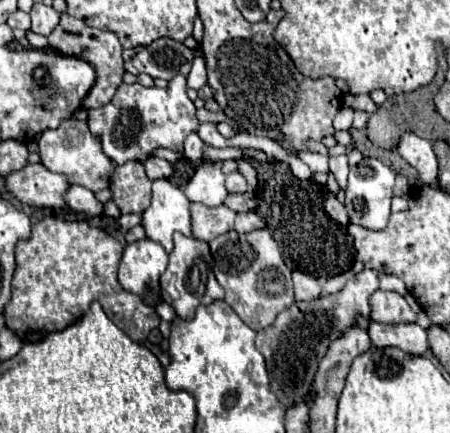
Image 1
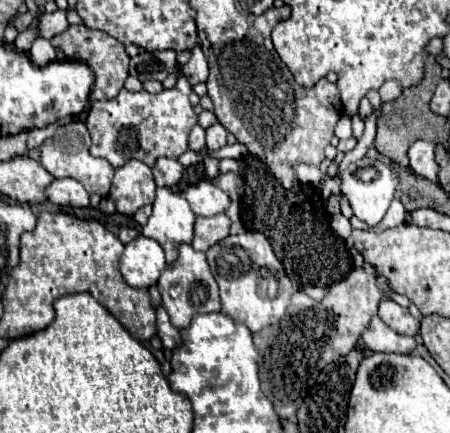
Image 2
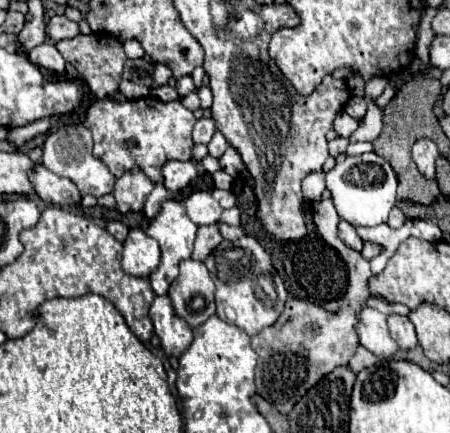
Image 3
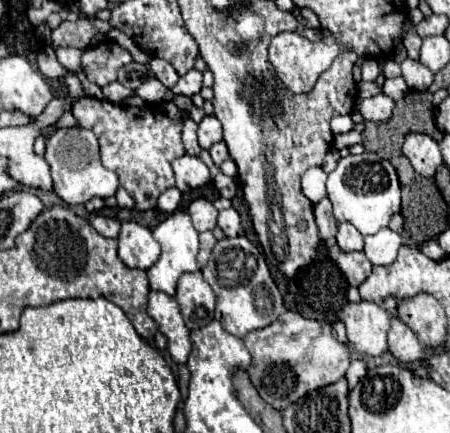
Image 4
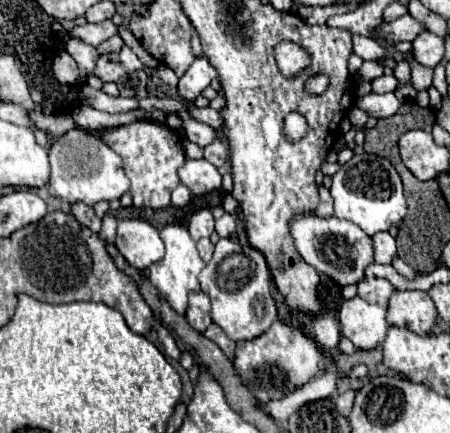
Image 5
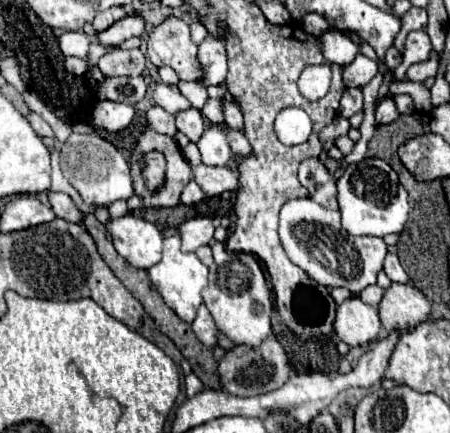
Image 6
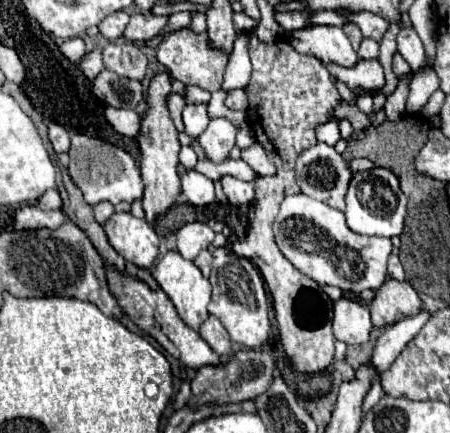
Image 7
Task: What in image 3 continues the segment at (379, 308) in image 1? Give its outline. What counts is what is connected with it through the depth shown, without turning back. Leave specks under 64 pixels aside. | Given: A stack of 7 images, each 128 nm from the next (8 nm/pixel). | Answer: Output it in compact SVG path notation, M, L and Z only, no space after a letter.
M398 314L388 316L388 328L390 328L392 340L396 340L400 350L412 350L418 346L414 326L406 316L398 316Z

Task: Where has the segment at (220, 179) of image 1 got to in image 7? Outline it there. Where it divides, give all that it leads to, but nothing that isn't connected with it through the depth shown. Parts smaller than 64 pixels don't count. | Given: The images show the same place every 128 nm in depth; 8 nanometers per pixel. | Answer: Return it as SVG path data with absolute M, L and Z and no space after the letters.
M202 222L184 224L176 234L178 234L178 252L186 260L194 260L200 254L200 250L208 248L214 240L212 228L208 228Z

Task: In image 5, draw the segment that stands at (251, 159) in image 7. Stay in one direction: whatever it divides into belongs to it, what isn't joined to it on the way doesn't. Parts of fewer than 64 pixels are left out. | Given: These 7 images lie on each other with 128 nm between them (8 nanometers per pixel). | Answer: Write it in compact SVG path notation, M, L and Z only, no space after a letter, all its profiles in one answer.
M190 108L190 112L192 112L192 116L196 120L200 120L200 122L204 122L204 124L216 128L216 130L220 130L224 126L222 116L216 110L212 110L212 108Z

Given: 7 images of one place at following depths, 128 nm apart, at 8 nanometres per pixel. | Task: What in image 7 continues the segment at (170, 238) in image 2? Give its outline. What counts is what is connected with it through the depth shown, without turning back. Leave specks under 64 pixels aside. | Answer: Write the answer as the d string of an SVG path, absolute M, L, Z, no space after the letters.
M168 252L156 266L154 278L158 282L158 286L170 296L172 304L176 306L178 316L184 320L184 324L188 324L192 330L200 330L200 324L204 320L208 320L210 312L208 312L208 304L210 304L210 282L200 274L200 270L194 266L194 262L184 260L178 252Z

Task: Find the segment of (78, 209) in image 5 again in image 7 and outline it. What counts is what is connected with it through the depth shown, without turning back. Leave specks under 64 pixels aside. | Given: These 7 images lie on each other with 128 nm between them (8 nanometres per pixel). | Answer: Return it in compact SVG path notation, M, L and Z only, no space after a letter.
M54 188L54 190L48 190L44 196L38 198L36 206L38 206L38 208L44 208L44 210L56 210L56 208L62 208L62 200L60 200L58 190L56 190L56 188Z

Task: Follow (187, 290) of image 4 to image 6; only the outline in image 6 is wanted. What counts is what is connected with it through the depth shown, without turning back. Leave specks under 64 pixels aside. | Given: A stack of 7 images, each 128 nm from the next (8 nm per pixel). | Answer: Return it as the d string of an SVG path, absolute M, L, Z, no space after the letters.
M204 304L198 308L198 316L192 324L192 330L206 348L218 346L218 328L216 328L216 322L212 320L212 314L208 312L208 308Z

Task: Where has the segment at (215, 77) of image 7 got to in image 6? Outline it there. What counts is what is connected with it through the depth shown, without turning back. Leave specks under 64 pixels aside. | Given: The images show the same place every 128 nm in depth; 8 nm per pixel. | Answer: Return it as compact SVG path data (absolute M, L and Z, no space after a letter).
M168 18L150 30L148 58L154 66L170 66L180 80L202 80L204 70L198 60L198 46L190 38L190 28L178 18Z

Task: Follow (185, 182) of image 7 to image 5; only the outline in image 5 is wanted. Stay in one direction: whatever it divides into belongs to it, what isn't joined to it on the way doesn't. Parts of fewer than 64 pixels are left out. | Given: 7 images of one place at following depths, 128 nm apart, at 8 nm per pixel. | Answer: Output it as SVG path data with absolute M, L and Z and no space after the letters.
M180 184L180 186L172 192L172 206L182 208L182 206L186 206L186 204L190 202L190 198L192 198L190 188L188 188L188 186L184 186L184 184Z

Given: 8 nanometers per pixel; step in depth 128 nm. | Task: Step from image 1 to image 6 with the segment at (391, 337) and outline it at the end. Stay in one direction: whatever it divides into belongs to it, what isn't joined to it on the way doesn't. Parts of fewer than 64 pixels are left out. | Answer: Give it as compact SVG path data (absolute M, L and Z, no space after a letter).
M358 296L344 300L336 310L334 332L348 346L366 346L374 342L380 332L378 310L364 304Z

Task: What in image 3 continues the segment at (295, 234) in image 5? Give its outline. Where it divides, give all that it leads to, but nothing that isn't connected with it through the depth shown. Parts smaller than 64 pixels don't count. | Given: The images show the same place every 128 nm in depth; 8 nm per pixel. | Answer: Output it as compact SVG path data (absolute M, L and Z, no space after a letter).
M340 222L338 224L338 236L340 236L340 240L348 246L348 248L352 248L352 250L362 250L362 238L358 236L358 232L356 232L356 228L352 226L352 224L348 224L348 222Z

